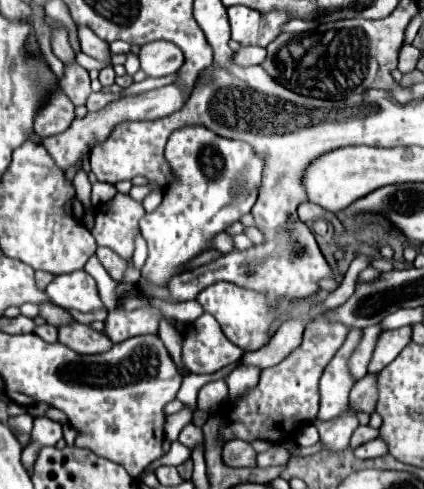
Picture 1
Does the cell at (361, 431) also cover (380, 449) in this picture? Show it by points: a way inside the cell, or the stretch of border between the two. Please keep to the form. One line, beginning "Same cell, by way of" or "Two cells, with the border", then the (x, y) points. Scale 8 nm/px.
Two cells, with the border (353, 449), (356, 449), (358, 448), (358, 446), (361, 446), (362, 444), (365, 444), (366, 442), (369, 442), (370, 440), (379, 437)

